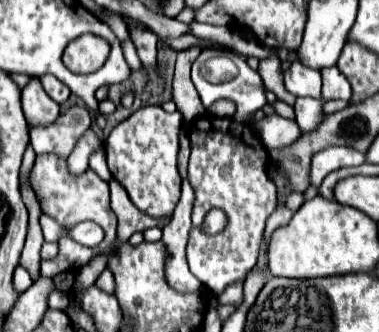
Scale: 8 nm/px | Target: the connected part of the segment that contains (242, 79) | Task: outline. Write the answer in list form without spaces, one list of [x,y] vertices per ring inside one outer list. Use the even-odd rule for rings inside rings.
[[[202,51],[200,57],[194,61],[192,65],[192,81],[200,93],[200,99],[204,103],[204,107],[210,107],[214,101],[218,99],[232,99],[238,105],[238,119],[240,123],[246,123],[250,113],[262,109],[268,101],[266,101],[266,87],[258,75],[258,71],[250,69],[246,59],[232,53],[232,51]],[[218,55],[226,55],[230,57],[236,67],[238,67],[238,75],[228,81],[228,83],[208,83],[202,75],[202,65],[206,59],[210,57],[218,57]]]

